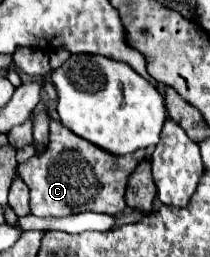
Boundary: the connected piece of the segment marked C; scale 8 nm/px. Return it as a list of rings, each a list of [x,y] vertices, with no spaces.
[[[50,119],[50,143],[46,151],[20,165],[20,177],[30,187],[30,209],[38,217],[70,217],[84,211],[116,215],[126,209],[124,191],[134,167],[150,157],[152,149],[128,155],[112,155],[82,137],[76,137],[60,121]]]

